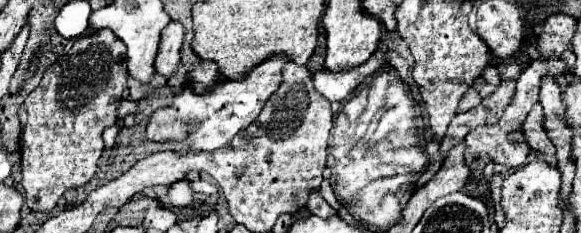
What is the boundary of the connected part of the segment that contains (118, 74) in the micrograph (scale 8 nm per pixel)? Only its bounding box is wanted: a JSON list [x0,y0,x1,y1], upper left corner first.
[21,28,127,212]

